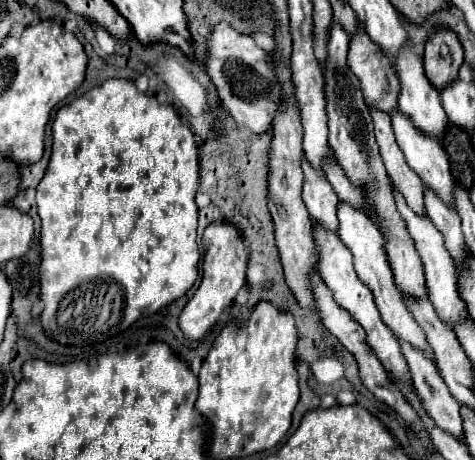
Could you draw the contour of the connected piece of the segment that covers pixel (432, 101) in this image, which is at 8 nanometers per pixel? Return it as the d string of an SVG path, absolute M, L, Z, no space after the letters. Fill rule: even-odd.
M405 47L401 51L399 61L397 61L397 75L399 75L399 83L401 83L401 95L399 95L401 113L407 115L421 133L443 141L443 137L447 133L447 127L451 123L449 123L447 113L445 113L443 105L441 105L441 97L439 97L437 89L433 89L433 85L429 85L429 79L425 77L423 61L411 51L411 47Z

